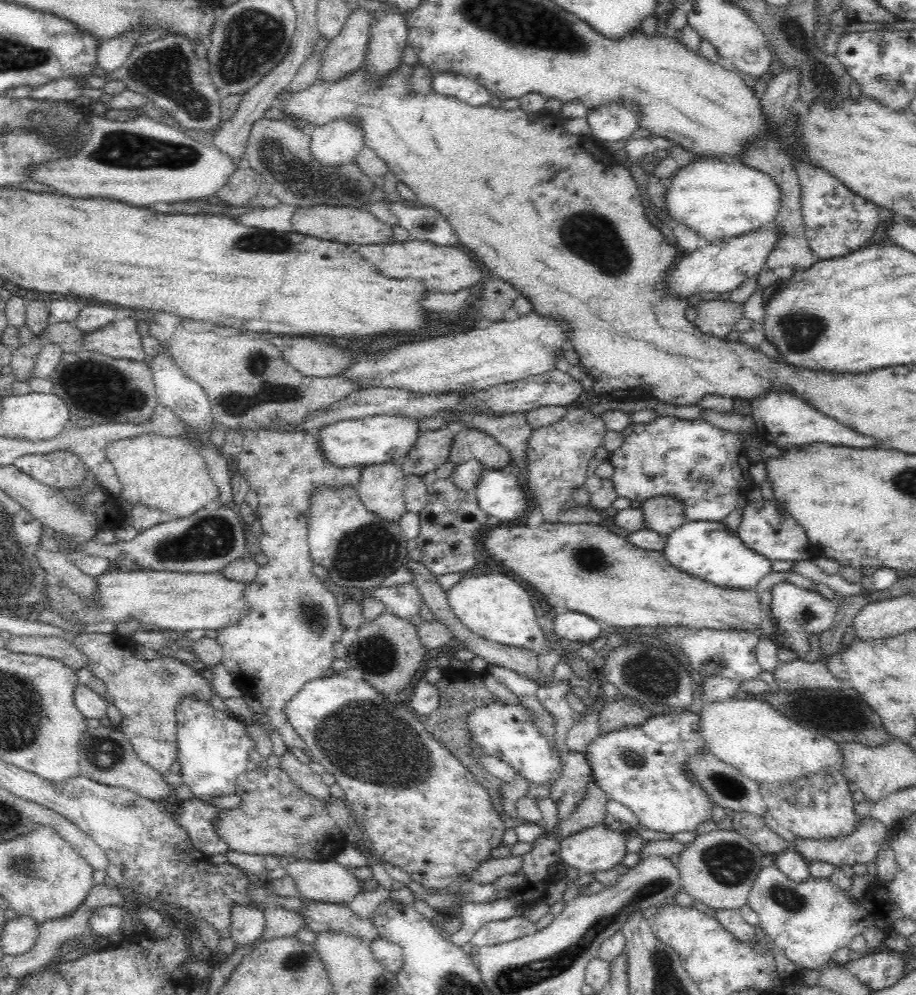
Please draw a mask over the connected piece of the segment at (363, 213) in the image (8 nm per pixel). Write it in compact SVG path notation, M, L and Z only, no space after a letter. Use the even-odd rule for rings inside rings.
M314 205L309 207L298 207L291 218L294 224L293 230L300 234L324 238L324 240L336 240L344 244L392 244L394 234L392 227L380 221L366 208L332 205Z

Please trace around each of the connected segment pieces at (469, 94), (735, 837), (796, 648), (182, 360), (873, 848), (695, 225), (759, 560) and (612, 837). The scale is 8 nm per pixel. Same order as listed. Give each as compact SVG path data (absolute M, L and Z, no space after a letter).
M435 72L432 88L437 94L474 107L489 105L492 98L487 88L457 73Z
M734 829L703 832L685 843L679 854L681 890L714 910L739 909L747 904L754 880L767 862L761 848Z
M788 581L772 586L769 591L772 594L769 612L776 622L773 624L773 633L769 636L769 639L774 642L777 649L783 648L792 651L796 655L796 659L802 661L812 650L810 636L812 634L820 635L832 626L839 601L830 602L830 600L820 596L818 592L798 588Z
M177 324L168 340L168 350L176 365L206 393L212 418L217 424L232 428L262 425L264 428L270 423L290 423L295 427L311 412L335 403L349 392L364 389L343 376L302 376L282 360L280 350L250 334L232 338L222 336L224 334L217 332L188 332L182 324Z
M863 816L851 830L850 834L838 835L834 838L824 838L820 840L797 838L794 848L808 861L819 860L828 864L841 866L842 864L873 862L877 852L885 842L885 836L889 826L880 822L874 816Z
M688 158L688 166L680 168L665 184L667 207L671 216L694 232L700 232L707 242L738 237L769 226L781 207L781 190L776 182L760 170L739 160L696 160Z
M685 521L667 538L666 545L660 551L666 561L676 570L690 574L707 584L740 591L752 590L772 571L768 559L744 547L736 531L728 531L721 525L712 526L707 521Z
M607 823L585 828L562 838L559 863L584 874L614 869L626 855L624 841L619 829L608 829Z

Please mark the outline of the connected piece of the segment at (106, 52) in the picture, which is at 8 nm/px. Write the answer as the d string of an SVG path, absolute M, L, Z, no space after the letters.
M135 31L102 41L96 50L96 65L106 71L106 74L115 72L124 65L126 56L131 54L138 37L147 33L148 31Z

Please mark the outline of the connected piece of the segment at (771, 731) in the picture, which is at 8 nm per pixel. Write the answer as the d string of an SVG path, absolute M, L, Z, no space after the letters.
M745 696L739 699L729 697L722 702L703 704L699 717L699 733L707 751L758 783L792 783L802 776L810 776L816 772L842 773L844 768L844 753L838 742L828 736L814 736L810 728L790 720L788 716L782 716L765 700Z

